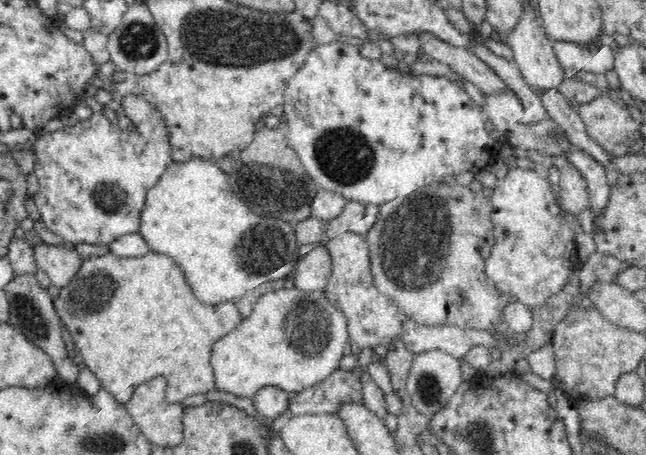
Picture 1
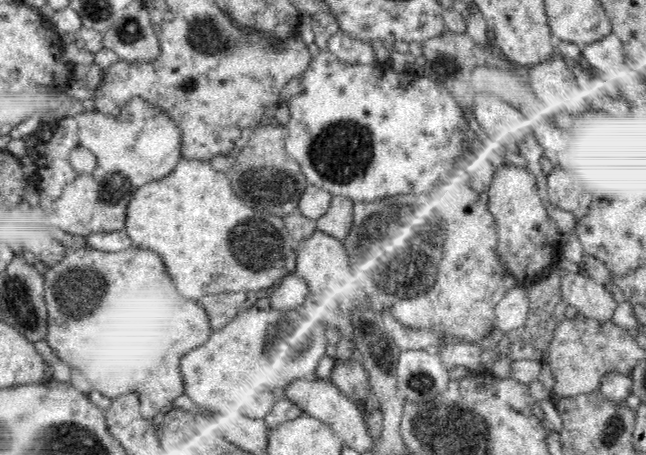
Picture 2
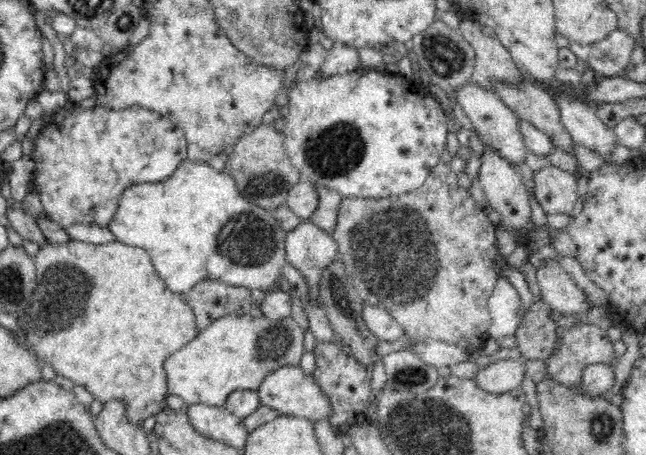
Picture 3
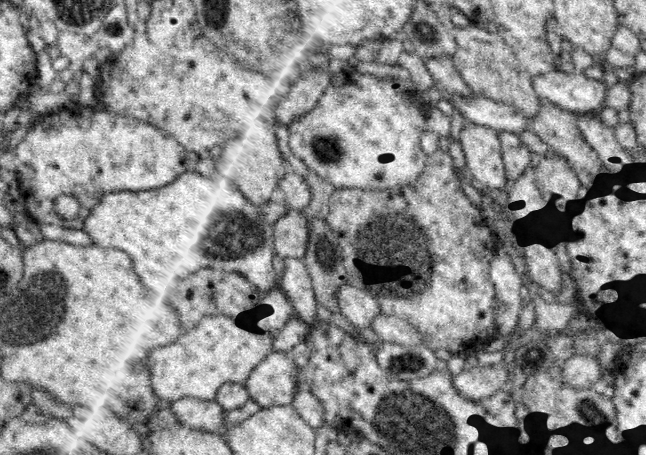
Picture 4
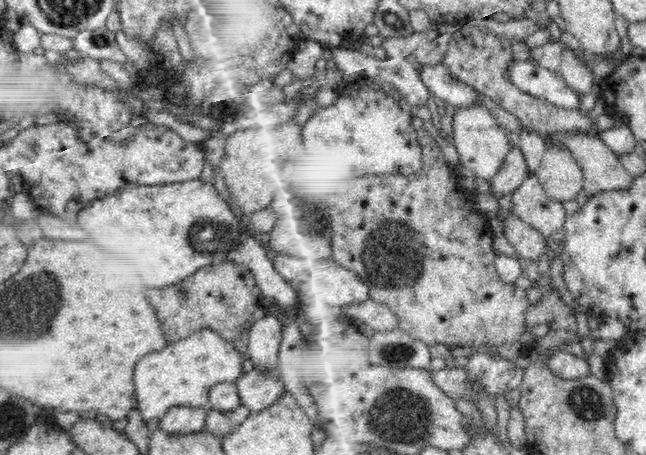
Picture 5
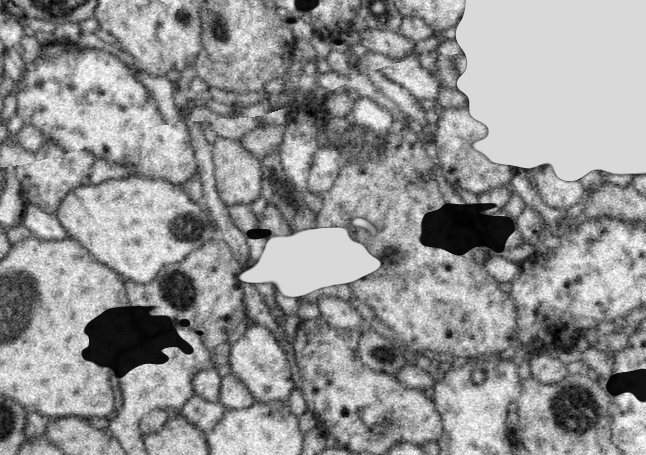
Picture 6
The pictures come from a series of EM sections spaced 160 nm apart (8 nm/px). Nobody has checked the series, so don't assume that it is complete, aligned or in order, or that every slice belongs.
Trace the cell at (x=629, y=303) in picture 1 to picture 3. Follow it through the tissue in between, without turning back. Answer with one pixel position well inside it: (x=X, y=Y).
(x=556, y=288)

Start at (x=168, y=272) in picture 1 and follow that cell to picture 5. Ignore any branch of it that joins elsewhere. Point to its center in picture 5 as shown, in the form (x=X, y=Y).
(x=68, y=330)

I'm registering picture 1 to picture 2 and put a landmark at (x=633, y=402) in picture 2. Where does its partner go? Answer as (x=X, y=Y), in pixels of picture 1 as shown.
(x=637, y=399)

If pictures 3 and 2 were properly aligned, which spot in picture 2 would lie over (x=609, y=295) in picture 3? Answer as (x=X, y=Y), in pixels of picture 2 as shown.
(x=612, y=292)

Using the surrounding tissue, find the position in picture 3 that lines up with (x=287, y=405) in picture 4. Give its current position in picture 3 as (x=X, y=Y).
(x=284, y=410)

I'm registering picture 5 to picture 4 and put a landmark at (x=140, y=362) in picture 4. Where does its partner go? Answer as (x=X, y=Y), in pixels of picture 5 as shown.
(x=150, y=370)

